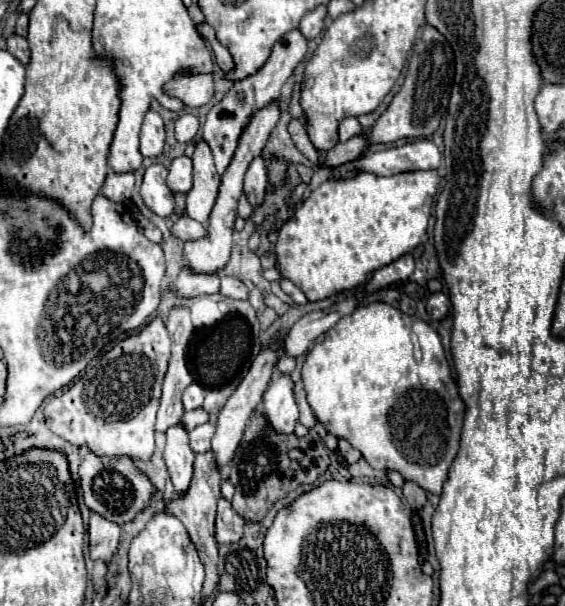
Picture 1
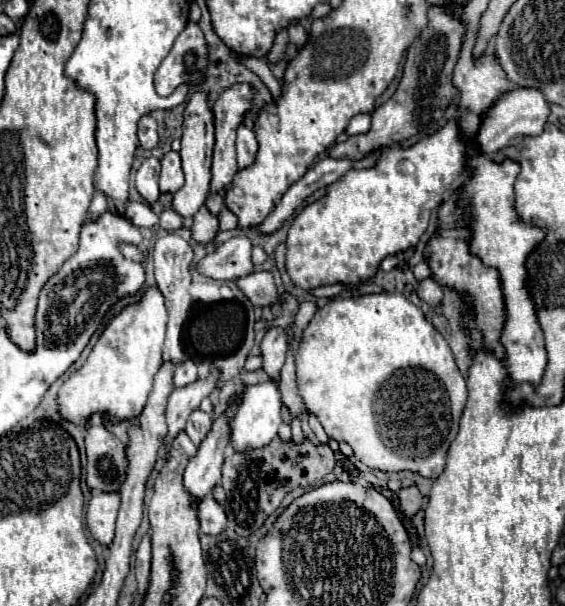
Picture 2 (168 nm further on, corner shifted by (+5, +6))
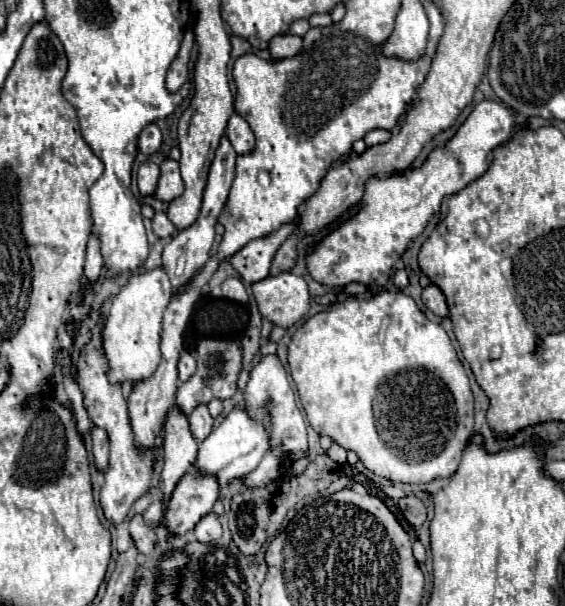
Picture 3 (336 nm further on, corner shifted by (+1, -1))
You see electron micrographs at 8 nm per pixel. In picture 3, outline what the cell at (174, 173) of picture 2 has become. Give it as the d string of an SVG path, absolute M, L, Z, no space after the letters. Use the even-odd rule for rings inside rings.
M166 158L160 164L160 180L158 180L154 196L158 200L170 202L170 200L174 200L174 198L178 198L182 194L182 188L184 188L184 184L182 184L178 162L172 160L172 158Z

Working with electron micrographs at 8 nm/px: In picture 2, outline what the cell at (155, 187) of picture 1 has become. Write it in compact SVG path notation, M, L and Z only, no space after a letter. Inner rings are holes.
M156 157L146 159L136 173L136 189L150 205L156 203L160 197L158 177L160 177L160 161Z

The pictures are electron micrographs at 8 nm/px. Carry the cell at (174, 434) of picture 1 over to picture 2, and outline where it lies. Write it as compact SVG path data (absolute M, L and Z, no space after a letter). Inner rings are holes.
M210 373L208 379L204 381L196 381L194 385L188 385L186 389L174 389L168 397L168 405L166 405L166 425L168 425L168 433L166 433L166 445L170 447L172 441L176 439L176 435L180 431L184 431L188 415L198 409L200 401L214 389L218 381L218 373Z

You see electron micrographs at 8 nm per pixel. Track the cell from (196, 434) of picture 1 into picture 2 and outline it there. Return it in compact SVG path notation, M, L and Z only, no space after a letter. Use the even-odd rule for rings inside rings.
M196 409L196 411L190 415L190 419L188 419L186 435L188 435L190 441L198 447L198 445L204 441L204 437L208 435L210 427L212 427L212 417L210 417L208 413Z

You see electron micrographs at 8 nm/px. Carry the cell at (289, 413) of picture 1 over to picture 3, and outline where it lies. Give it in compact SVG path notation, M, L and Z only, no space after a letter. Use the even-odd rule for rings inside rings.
M234 408L224 418L224 422L220 426L216 426L206 440L200 442L198 458L196 458L196 470L204 476L216 476L220 490L224 490L228 486L228 482L232 482L234 478L246 476L248 472L252 472L260 464L262 456L270 450L268 438L270 436L268 436L266 428L262 428L262 424L252 420L246 414L246 410Z

